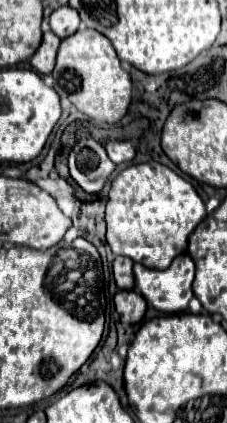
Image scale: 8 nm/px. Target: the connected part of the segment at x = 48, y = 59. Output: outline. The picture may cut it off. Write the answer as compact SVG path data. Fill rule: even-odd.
M52 31L44 33L42 45L38 47L38 51L36 51L36 53L32 55L32 59L30 59L32 67L34 67L38 73L42 73L42 75L50 73L50 71L54 69L54 63L56 63L58 47L60 47L60 37L54 35Z

